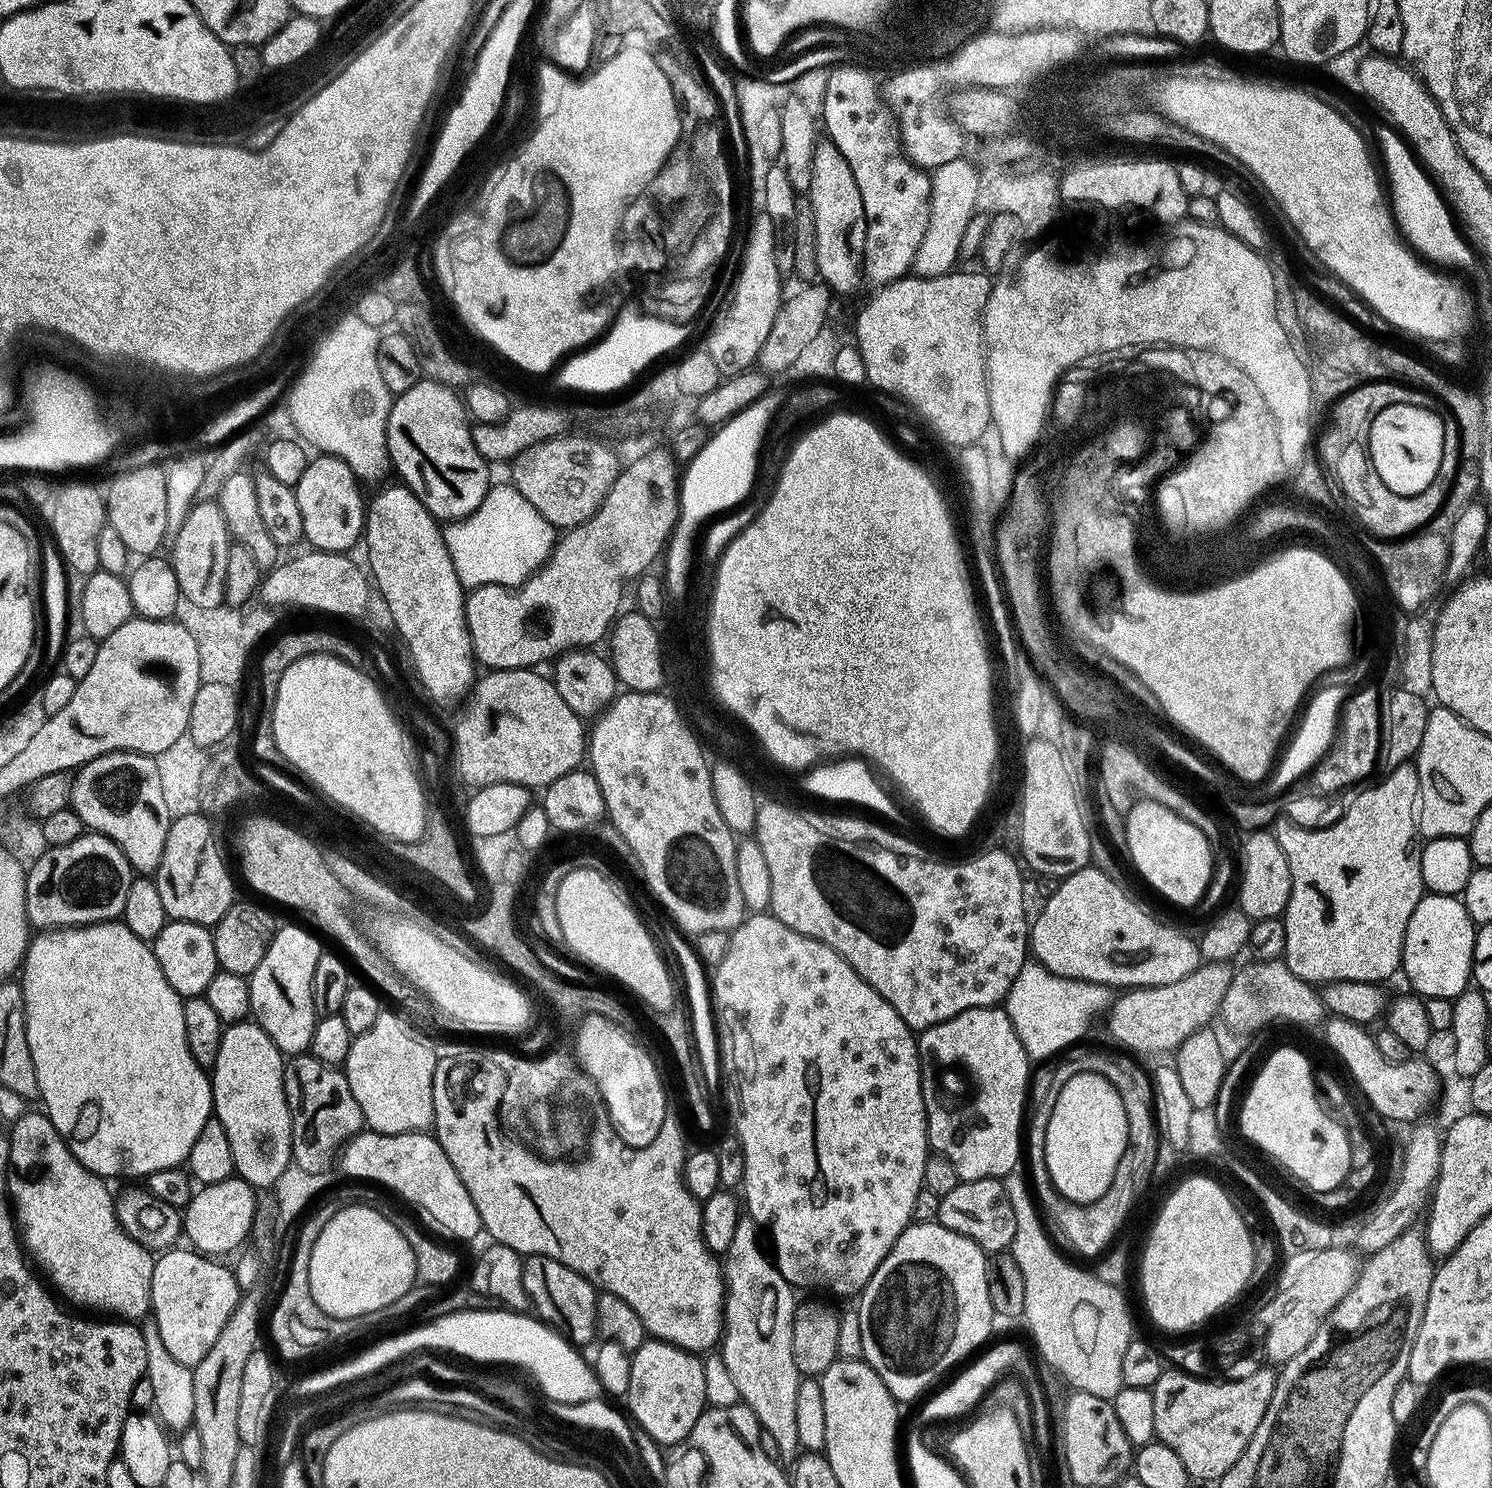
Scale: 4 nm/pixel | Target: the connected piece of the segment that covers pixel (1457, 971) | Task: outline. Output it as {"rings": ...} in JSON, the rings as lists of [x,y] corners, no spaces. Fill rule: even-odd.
{"rings":[[[1425,894],[1418,906],[1414,906],[1404,935],[1402,972],[1412,983],[1411,991],[1424,998],[1433,996],[1447,1002],[1455,1001],[1457,996],[1469,991],[1476,929],[1470,914],[1466,914],[1463,899]]]}

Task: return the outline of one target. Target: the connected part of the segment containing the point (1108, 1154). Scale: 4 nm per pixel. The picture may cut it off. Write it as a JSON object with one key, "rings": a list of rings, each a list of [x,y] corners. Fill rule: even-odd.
{"rings":[[[1081,1070],[1062,1086],[1058,1098],[1052,1107],[1050,1122],[1046,1126],[1046,1170],[1054,1182],[1054,1186],[1066,1199],[1075,1204],[1093,1204],[1106,1190],[1110,1190],[1110,1182],[1114,1182],[1114,1174],[1121,1171],[1122,1161],[1129,1151],[1128,1124],[1130,1117],[1126,1114],[1126,1106],[1122,1102],[1120,1092],[1105,1078],[1103,1071],[1088,1072]]]}

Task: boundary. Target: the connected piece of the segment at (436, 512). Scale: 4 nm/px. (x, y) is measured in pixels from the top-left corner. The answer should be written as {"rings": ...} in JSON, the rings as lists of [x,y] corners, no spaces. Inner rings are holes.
{"rings":[[[427,378],[416,381],[410,390],[399,393],[393,399],[392,409],[386,426],[388,459],[394,472],[397,472],[402,484],[420,500],[422,506],[440,522],[464,520],[486,498],[490,481],[488,481],[489,461],[478,454],[474,446],[470,416],[465,409],[463,399],[452,388]]]}

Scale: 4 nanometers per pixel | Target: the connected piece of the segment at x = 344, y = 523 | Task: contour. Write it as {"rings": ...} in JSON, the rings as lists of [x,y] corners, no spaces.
{"rings":[[[317,455],[309,459],[306,474],[294,485],[298,510],[302,510],[304,540],[322,552],[347,553],[361,539],[365,524],[366,500],[360,497],[361,481],[337,456]]]}

